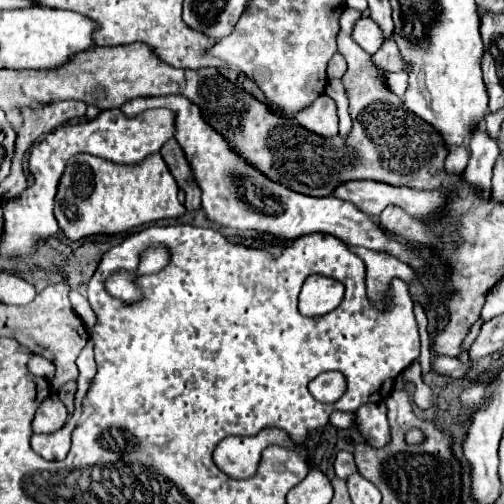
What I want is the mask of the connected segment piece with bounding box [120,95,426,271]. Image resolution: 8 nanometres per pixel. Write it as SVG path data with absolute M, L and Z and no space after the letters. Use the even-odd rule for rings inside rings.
M168 95L168 97L146 97L146 99L132 99L124 103L120 109L124 115L134 117L152 107L166 107L174 111L174 139L184 149L186 159L194 171L196 183L202 189L202 211L206 213L208 221L218 223L220 227L234 227L240 231L256 231L260 237L280 239L280 241L294 241L306 233L324 231L336 235L348 245L360 245L376 251L386 251L396 259L412 265L414 269L424 269L426 261L420 257L418 249L412 245L400 243L394 235L388 235L380 225L374 223L372 217L364 215L356 205L336 199L336 197L308 197L296 191L286 189L280 183L270 181L254 167L248 167L244 159L232 155L228 143L220 139L216 131L204 121L200 109L184 99L182 95Z

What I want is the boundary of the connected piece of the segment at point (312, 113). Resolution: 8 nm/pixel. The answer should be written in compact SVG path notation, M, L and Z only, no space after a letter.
M326 93L320 95L312 107L306 107L296 115L296 121L320 137L334 137L338 133L338 111L334 99Z

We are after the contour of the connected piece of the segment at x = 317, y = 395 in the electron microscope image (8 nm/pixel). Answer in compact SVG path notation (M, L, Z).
M338 371L320 373L308 385L308 389L313 397L322 403L336 402L342 397L342 393L346 391L346 388L346 379Z

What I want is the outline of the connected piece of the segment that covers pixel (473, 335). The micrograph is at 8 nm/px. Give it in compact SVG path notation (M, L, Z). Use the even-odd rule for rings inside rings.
M479 317L479 319L473 324L473 326L470 329L470 333L466 336L465 340L462 343L461 353L465 353L470 349L471 345L477 338L483 323L483 320L481 319L481 317Z

